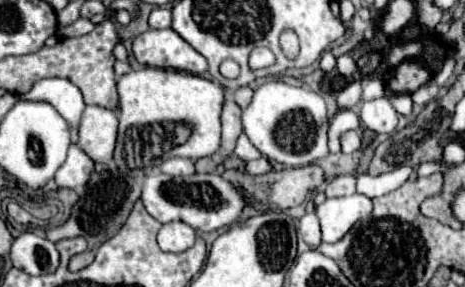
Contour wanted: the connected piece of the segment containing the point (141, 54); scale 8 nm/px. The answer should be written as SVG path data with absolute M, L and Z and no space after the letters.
M148 29L140 33L132 41L132 53L138 63L148 67L170 67L194 75L202 75L208 69L206 57L188 45L174 29Z

